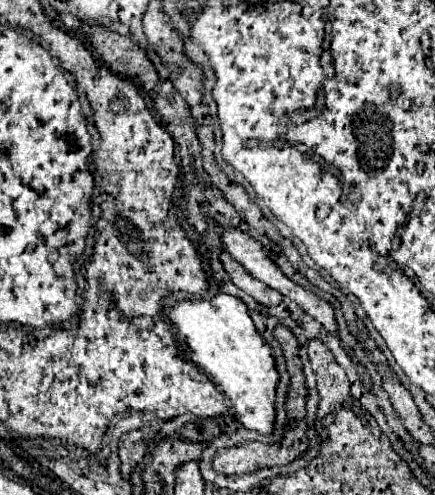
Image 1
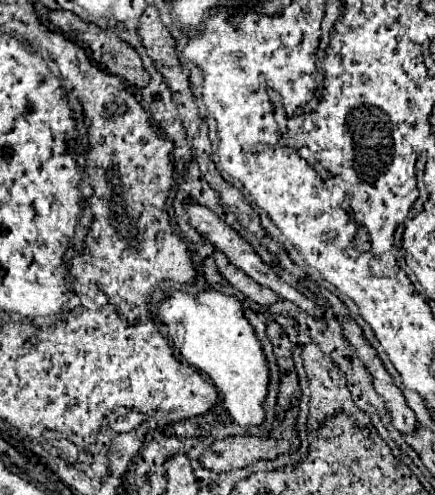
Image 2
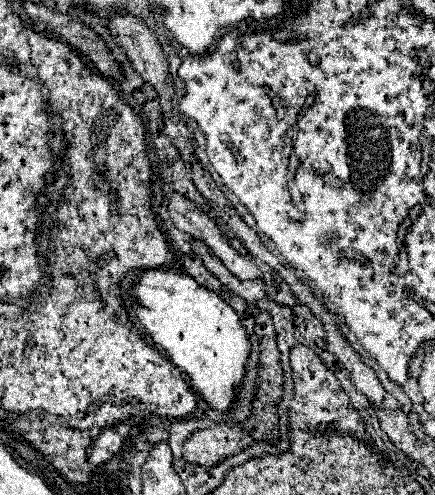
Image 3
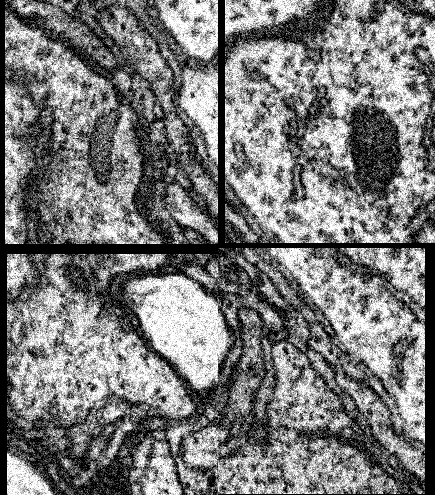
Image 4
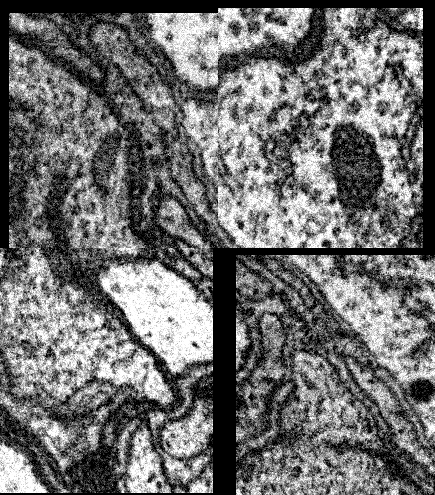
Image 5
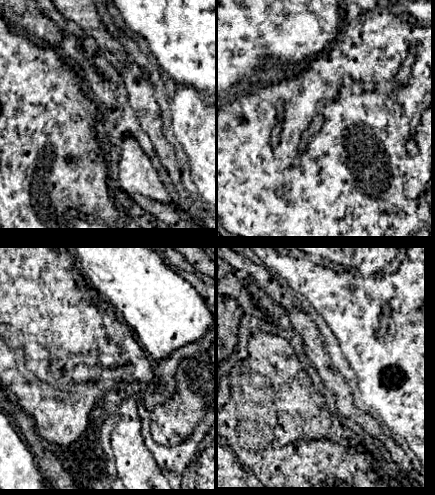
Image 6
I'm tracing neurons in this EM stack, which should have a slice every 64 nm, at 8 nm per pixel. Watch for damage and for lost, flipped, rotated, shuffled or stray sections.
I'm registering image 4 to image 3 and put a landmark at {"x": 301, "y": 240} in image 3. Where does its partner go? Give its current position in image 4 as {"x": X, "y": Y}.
{"x": 308, "y": 235}

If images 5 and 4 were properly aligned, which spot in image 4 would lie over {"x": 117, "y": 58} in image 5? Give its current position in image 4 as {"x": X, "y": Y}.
{"x": 114, "y": 41}

